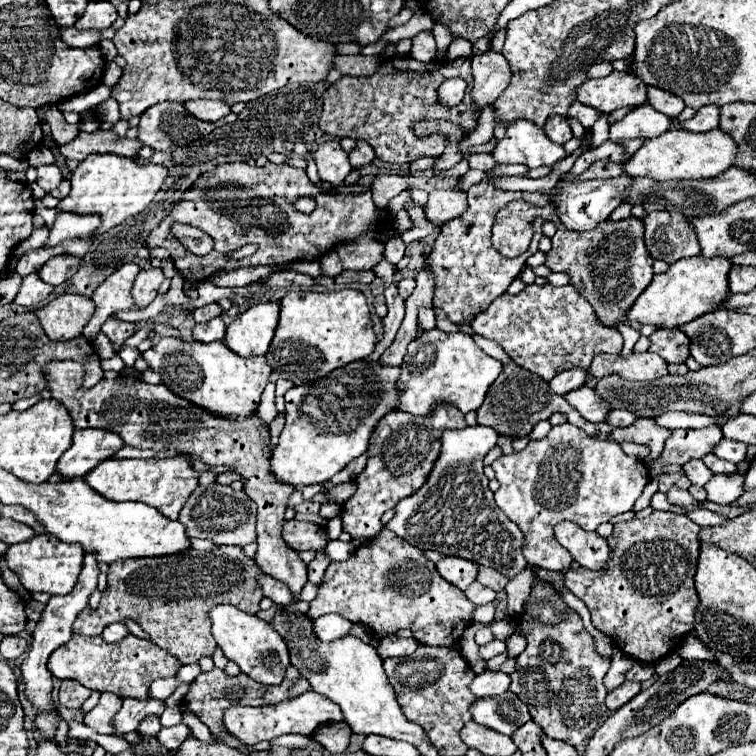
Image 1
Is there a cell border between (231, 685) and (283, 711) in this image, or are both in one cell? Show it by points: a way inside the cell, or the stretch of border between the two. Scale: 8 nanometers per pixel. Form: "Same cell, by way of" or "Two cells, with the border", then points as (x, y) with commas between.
Two cells, with the border (226, 730), (223, 723), (223, 711), (234, 704), (251, 707), (265, 706), (298, 697), (300, 694), (304, 694), (304, 692), (308, 692), (311, 689)

